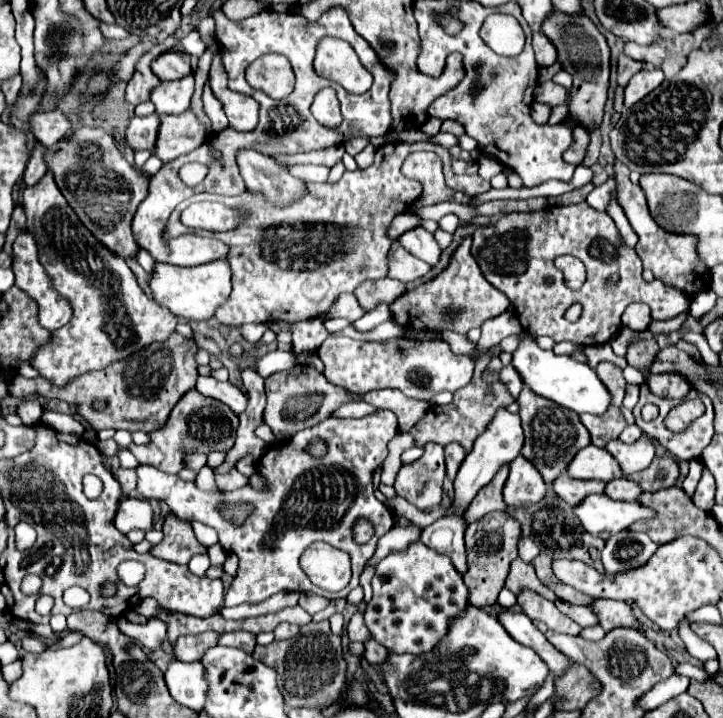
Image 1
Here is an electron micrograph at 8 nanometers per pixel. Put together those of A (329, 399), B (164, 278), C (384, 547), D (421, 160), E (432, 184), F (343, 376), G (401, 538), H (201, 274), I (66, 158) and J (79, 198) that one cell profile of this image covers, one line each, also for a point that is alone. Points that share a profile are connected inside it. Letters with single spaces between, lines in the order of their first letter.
A
B H
C G
D E
F
I J

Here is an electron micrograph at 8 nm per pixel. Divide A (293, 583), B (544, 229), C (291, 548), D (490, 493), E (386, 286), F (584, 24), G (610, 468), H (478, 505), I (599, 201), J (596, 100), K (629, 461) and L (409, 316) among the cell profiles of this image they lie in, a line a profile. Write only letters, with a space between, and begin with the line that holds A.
A C
B
D H
E
F J
G
I
K
L

